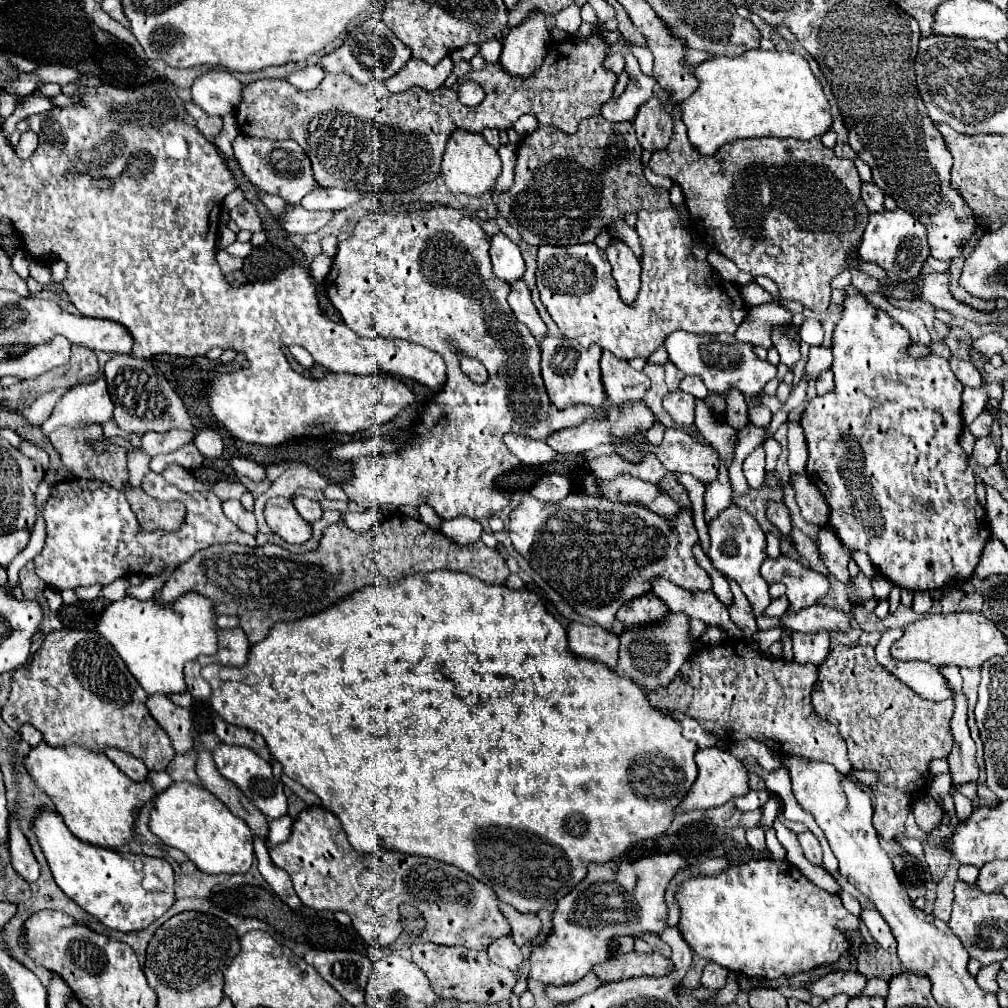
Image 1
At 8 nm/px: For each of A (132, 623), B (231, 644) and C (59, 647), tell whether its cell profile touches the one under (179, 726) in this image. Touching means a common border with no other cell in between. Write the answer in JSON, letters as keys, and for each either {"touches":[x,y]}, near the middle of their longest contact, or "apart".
{"A":{"touches":[158,693]},"B":"apart","C":{"touches":[159,724]}}

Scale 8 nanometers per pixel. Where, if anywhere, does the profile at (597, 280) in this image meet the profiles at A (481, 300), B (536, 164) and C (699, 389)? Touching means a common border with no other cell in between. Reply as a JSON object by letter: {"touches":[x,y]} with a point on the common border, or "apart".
{"A":"apart","B":{"touches":[565,245]},"C":"apart"}

